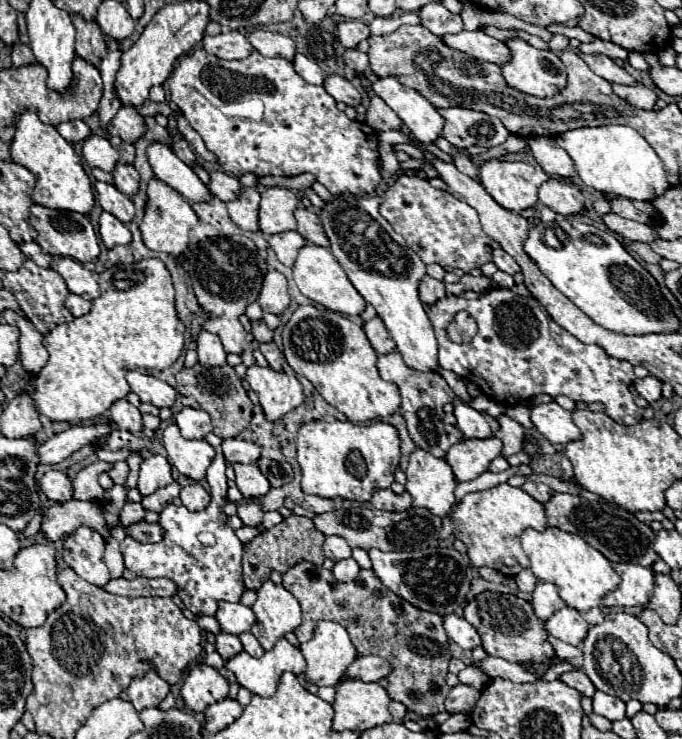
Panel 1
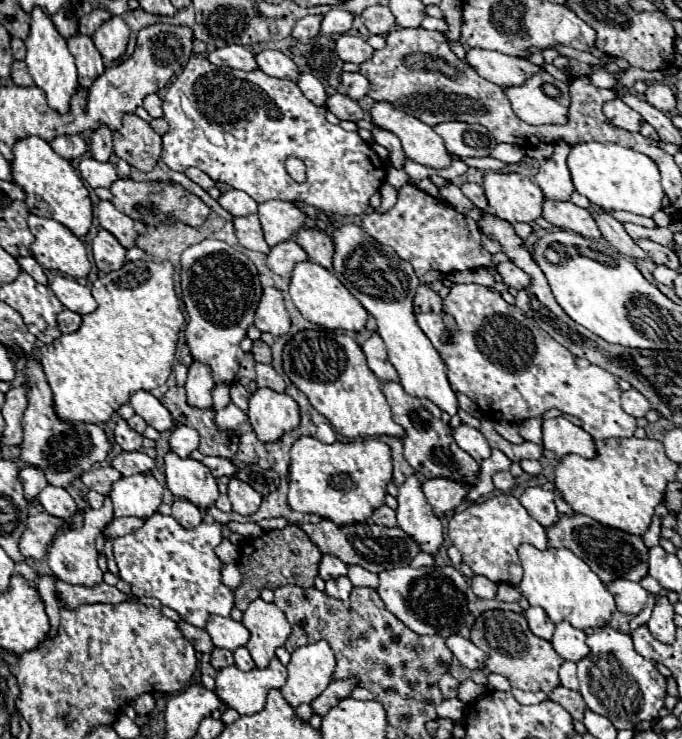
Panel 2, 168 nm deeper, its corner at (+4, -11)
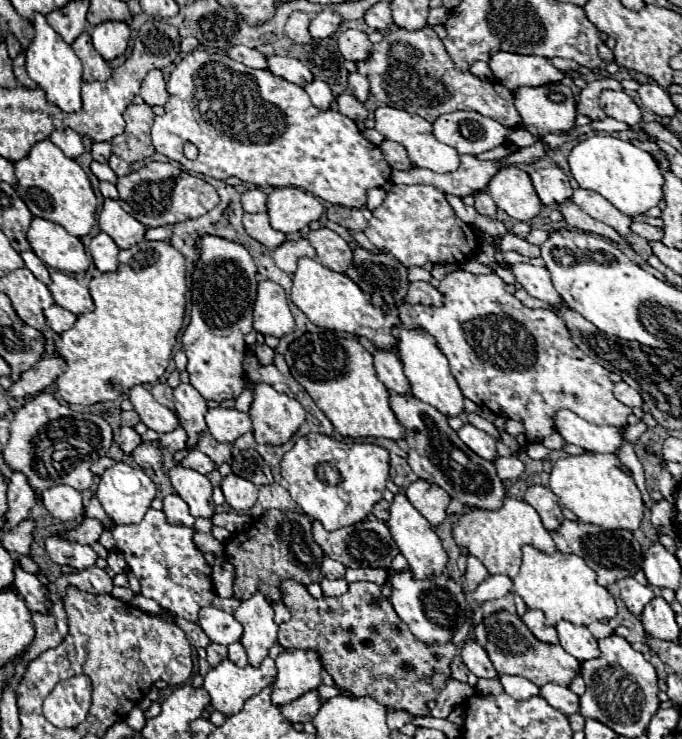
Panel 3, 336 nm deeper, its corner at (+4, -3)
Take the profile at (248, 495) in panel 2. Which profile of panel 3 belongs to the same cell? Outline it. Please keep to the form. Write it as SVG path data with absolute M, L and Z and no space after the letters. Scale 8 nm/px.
M234 473L226 475L222 479L222 491L224 491L224 497L226 501L236 509L236 511L248 511L254 507L256 499L258 499L258 487L248 481L248 479L242 479Z

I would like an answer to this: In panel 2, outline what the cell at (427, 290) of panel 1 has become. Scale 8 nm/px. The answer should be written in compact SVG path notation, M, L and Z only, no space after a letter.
M420 285L414 297L414 313L442 313L442 299L436 291L426 285Z

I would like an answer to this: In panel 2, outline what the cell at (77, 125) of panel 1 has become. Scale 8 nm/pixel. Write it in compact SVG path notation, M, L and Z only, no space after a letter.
M62 135L62 137L56 137L50 145L52 145L52 149L60 157L64 157L68 161L82 157L88 151L88 145L86 145L86 141L80 135Z

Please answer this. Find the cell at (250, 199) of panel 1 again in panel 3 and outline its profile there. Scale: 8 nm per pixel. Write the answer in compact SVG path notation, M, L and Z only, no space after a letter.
M244 213L244 229L246 233L260 241L262 245L266 245L268 249L278 247L280 243L284 243L286 235L280 231L274 231L268 223L268 215L266 213Z

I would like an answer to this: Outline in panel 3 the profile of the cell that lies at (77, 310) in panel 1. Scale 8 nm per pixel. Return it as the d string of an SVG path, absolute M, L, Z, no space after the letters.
M52 305L48 311L44 311L44 315L46 315L48 327L54 329L56 333L62 333L76 323L76 315L70 313L68 309L60 307L60 305Z

